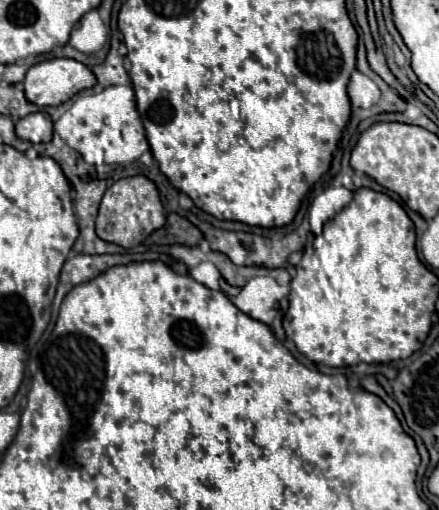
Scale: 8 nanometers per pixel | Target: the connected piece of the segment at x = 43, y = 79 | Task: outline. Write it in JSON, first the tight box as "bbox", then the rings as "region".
{"bbox":[23,59,95,107],"region":[[[49,59],[49,61],[33,65],[27,71],[23,83],[25,83],[25,97],[35,105],[45,107],[45,105],[61,105],[61,103],[69,101],[73,95],[77,95],[79,91],[93,87],[95,75],[87,65],[83,65],[75,59]]]}

